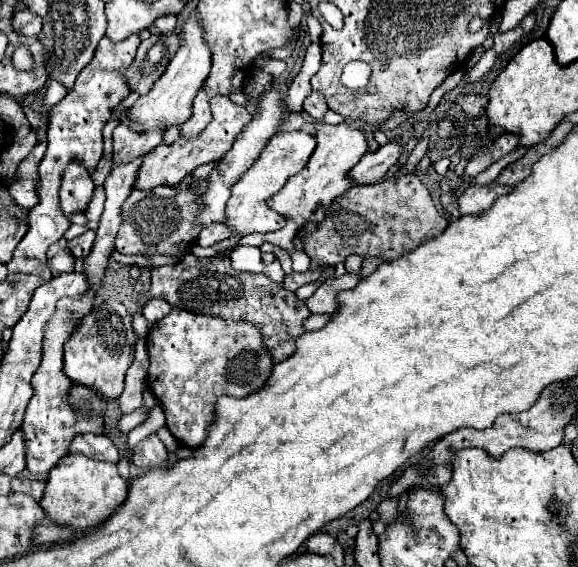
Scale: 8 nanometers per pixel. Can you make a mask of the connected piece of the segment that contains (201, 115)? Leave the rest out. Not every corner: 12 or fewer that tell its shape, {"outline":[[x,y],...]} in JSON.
{"outline":[[201,89],[193,101],[193,115],[181,125],[181,135],[197,137],[211,121],[211,109]]}

